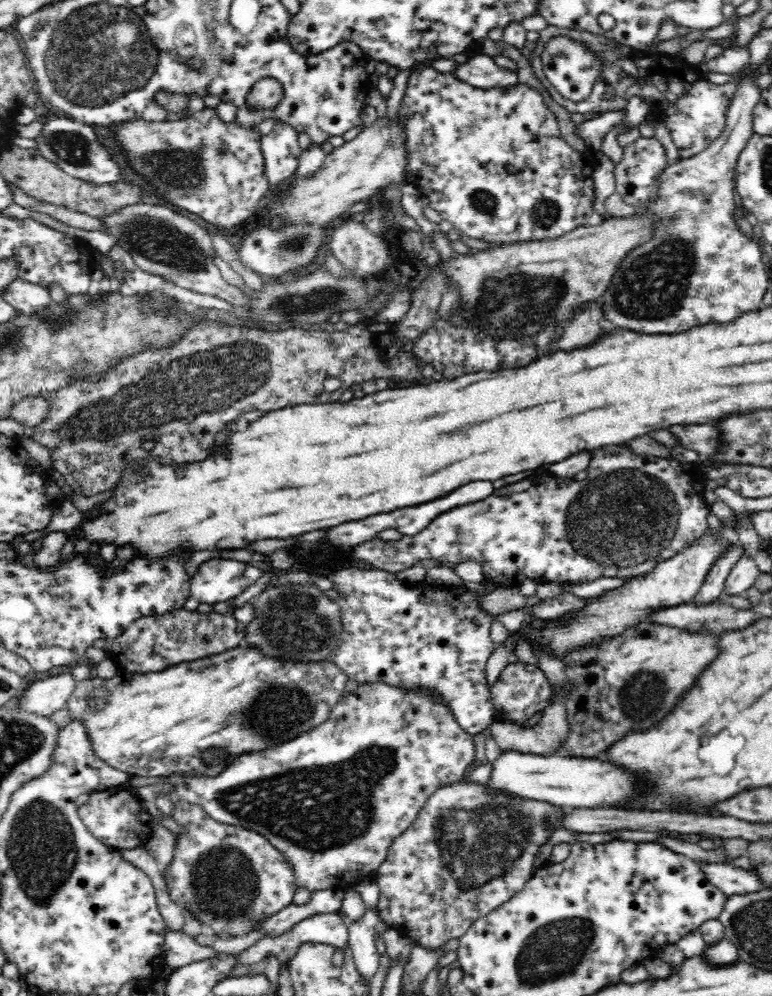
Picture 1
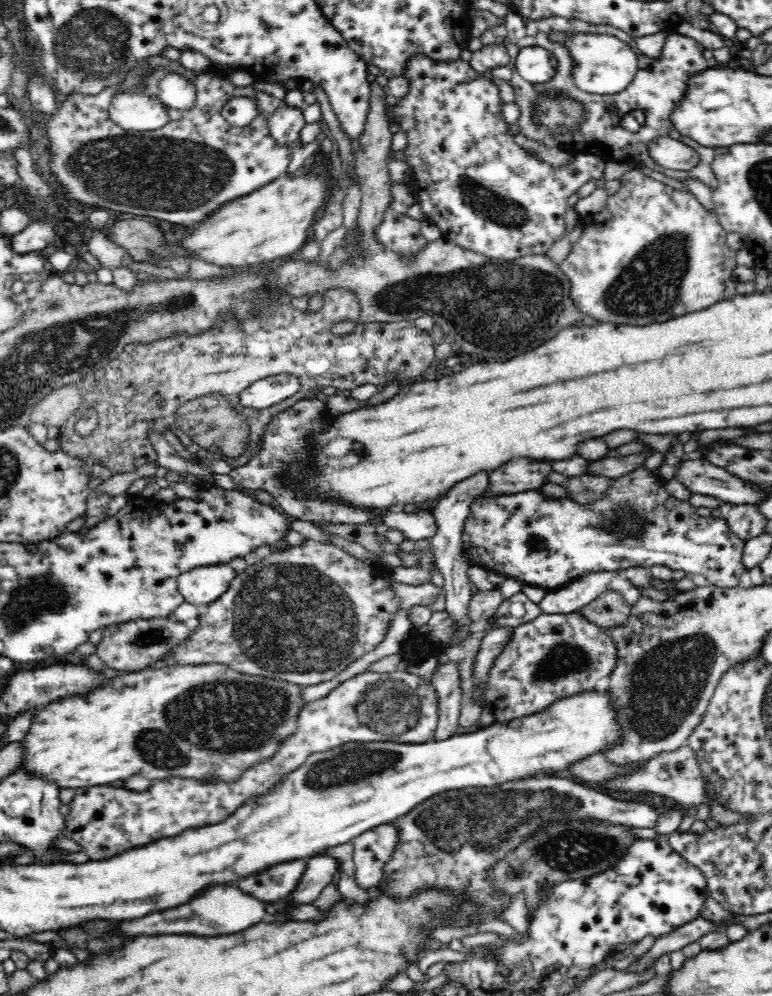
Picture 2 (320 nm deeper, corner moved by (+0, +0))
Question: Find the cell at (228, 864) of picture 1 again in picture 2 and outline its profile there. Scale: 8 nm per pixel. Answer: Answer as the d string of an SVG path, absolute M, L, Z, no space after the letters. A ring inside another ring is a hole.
M304 859L276 864L258 876L240 880L238 888L246 894L254 894L263 902L276 902L288 896L298 886L306 865L307 861Z

